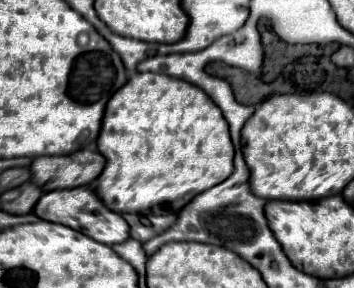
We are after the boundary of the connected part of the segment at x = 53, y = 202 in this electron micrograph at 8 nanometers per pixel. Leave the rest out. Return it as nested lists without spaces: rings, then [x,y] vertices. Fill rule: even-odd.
[[[90,186],[48,192],[48,194],[44,194],[38,200],[38,204],[34,208],[34,214],[38,218],[42,218],[42,220],[74,228],[74,230],[78,230],[78,232],[94,238],[96,242],[102,242],[102,244],[108,244],[108,246],[122,244],[122,242],[126,242],[130,238],[130,226],[128,226],[128,222],[120,214],[108,210]]]

